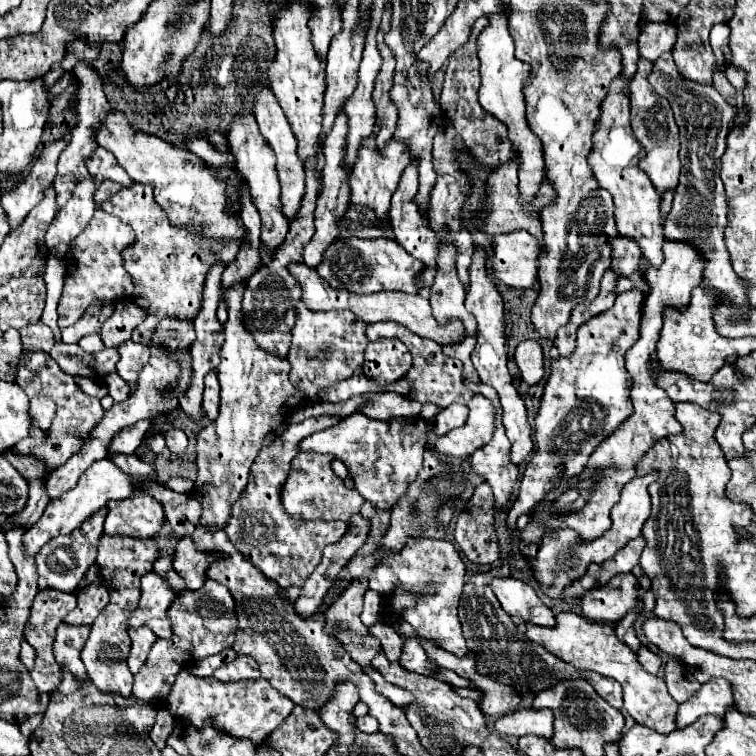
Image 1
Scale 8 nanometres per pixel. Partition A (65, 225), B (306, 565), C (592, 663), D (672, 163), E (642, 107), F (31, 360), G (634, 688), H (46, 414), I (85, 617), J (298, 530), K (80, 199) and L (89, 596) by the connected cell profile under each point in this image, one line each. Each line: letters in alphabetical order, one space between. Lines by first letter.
A K
B J
C G
D E
F
H
I L

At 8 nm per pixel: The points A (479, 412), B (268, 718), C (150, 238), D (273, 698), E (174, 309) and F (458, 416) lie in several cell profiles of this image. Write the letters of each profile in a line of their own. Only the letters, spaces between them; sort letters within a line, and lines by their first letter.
A
B D
C E
F

